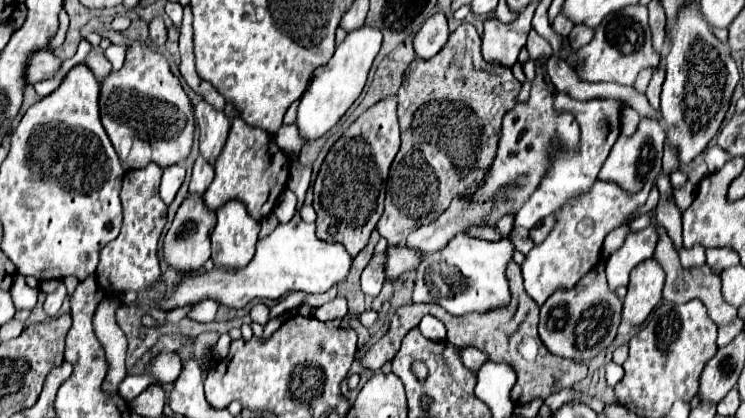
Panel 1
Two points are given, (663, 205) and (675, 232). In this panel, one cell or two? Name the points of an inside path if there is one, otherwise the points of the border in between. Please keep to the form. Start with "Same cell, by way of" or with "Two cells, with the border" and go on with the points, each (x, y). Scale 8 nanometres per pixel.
Same cell, by way of (668, 219)

